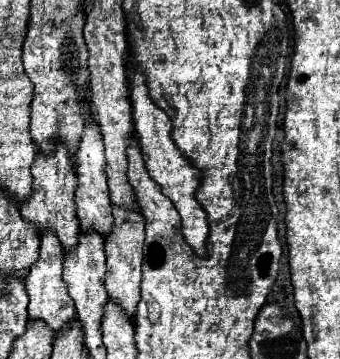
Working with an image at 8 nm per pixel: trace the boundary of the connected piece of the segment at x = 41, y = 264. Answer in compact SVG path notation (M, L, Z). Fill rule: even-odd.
M42 229L42 233L40 233L40 257L30 267L30 273L26 277L26 291L30 297L28 317L46 321L54 331L60 331L68 321L74 319L74 301L70 301L68 287L62 279L62 261L64 261L62 245L60 245L54 229Z

